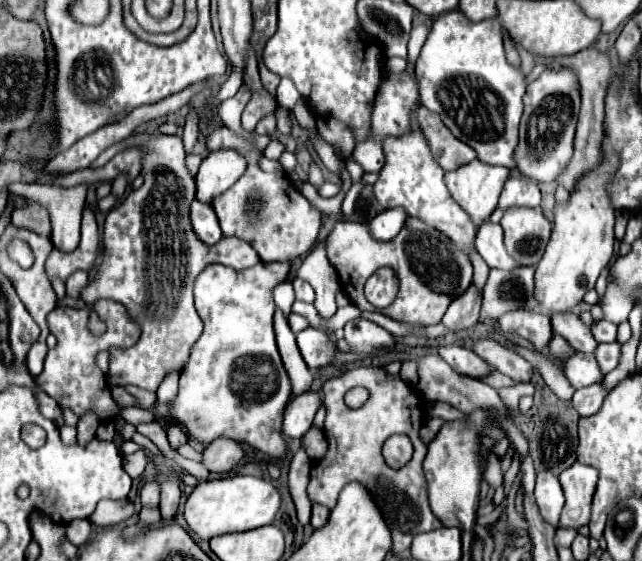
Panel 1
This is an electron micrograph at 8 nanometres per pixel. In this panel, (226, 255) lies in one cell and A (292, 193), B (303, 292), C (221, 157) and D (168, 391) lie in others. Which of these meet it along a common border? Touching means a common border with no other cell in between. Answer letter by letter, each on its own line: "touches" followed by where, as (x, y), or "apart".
A: touches (247, 242)
B: apart
C: touches (195, 186)
D: touches (164, 377)

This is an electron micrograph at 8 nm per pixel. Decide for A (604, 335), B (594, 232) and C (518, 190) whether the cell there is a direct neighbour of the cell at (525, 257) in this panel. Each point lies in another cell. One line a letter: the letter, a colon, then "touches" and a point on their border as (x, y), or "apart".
A: apart
B: touches (546, 246)
C: touches (522, 206)

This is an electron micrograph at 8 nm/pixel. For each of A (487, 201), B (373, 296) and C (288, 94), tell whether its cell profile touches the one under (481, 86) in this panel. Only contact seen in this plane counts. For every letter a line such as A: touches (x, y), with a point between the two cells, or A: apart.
A: touches (494, 164)
B: apart
C: apart

